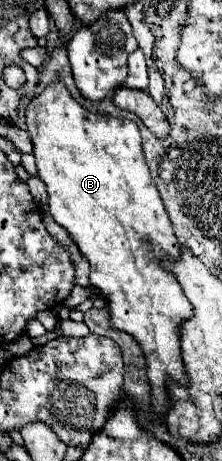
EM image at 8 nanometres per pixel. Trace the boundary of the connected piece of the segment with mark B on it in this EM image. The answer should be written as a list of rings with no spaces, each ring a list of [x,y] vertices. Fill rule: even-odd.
[[[61,79],[49,83],[43,93],[31,99],[25,123],[29,137],[33,141],[33,155],[37,161],[37,175],[47,187],[49,195],[49,209],[53,219],[63,225],[73,241],[79,245],[79,251],[87,257],[91,265],[89,283],[109,299],[109,313],[111,313],[111,325],[115,329],[121,329],[129,335],[133,335],[139,345],[145,351],[147,357],[147,375],[151,383],[153,393],[153,413],[163,415],[169,407],[169,397],[165,391],[165,379],[171,377],[179,383],[187,383],[185,379],[185,367],[181,361],[181,349],[179,349],[179,323],[183,319],[189,319],[193,315],[189,299],[185,299],[185,293],[181,291],[181,285],[177,279],[159,267],[161,255],[177,255],[179,253],[179,241],[171,229],[167,211],[161,203],[159,191],[153,185],[153,179],[149,175],[143,149],[141,149],[141,135],[131,119],[121,119],[113,115],[101,115],[85,109],[79,105],[65,83]],[[143,241],[151,241],[149,247],[143,245]]]

